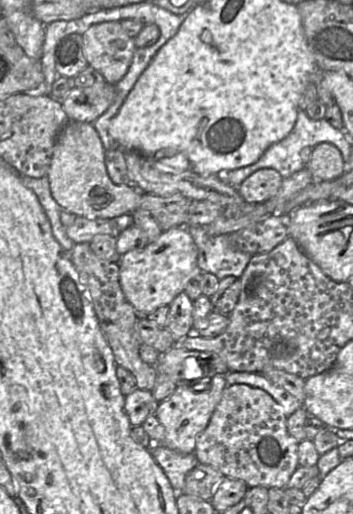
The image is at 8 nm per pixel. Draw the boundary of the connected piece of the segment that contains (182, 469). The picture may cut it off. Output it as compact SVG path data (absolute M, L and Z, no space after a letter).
M154 444L152 449L149 450L165 472L173 489L178 494L183 493L186 475L199 464L195 452L180 453L166 447L164 444Z

